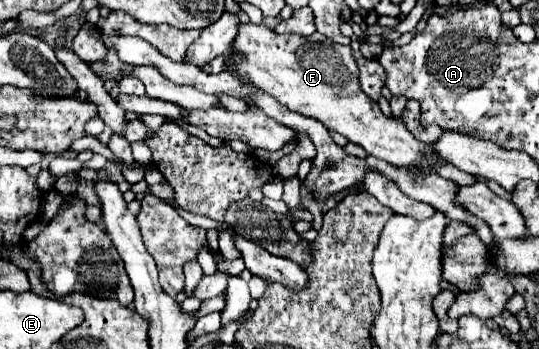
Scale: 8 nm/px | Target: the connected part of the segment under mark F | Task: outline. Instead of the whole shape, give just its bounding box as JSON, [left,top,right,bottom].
[231,23,447,175]

